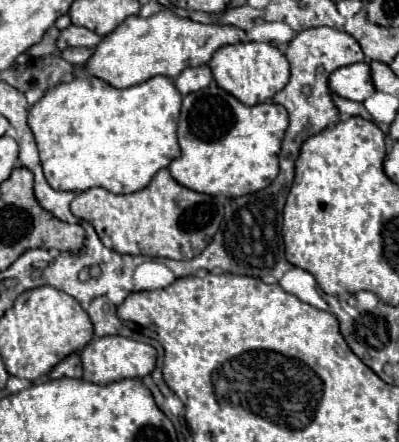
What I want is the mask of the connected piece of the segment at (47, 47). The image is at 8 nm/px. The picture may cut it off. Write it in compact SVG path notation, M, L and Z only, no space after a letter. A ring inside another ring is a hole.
M52 26L52 28L44 34L44 38L28 50L28 54L30 54L32 58L46 56L46 54L54 54L54 52L56 52L56 40L58 40L58 34L60 34L60 30L58 30L56 26Z

